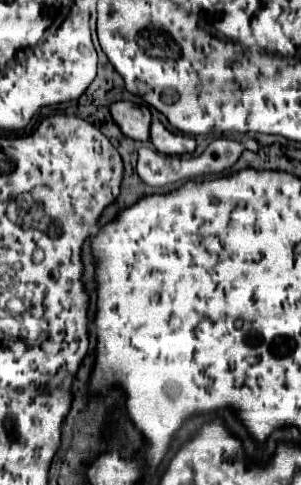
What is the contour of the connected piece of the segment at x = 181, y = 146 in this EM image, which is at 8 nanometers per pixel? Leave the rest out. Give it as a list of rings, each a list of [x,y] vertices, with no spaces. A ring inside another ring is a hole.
[[[152,120],[150,124],[150,142],[160,154],[186,154],[186,152],[194,152],[196,148],[192,136],[170,132],[158,120]]]

